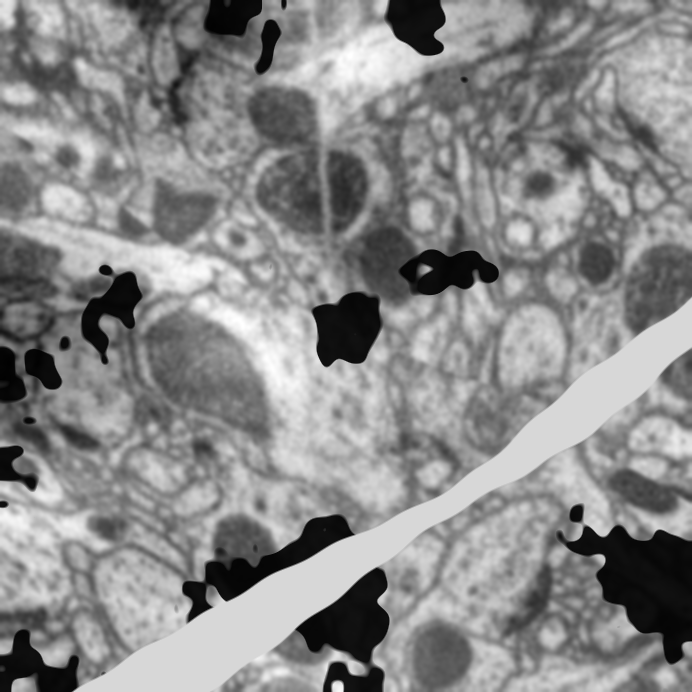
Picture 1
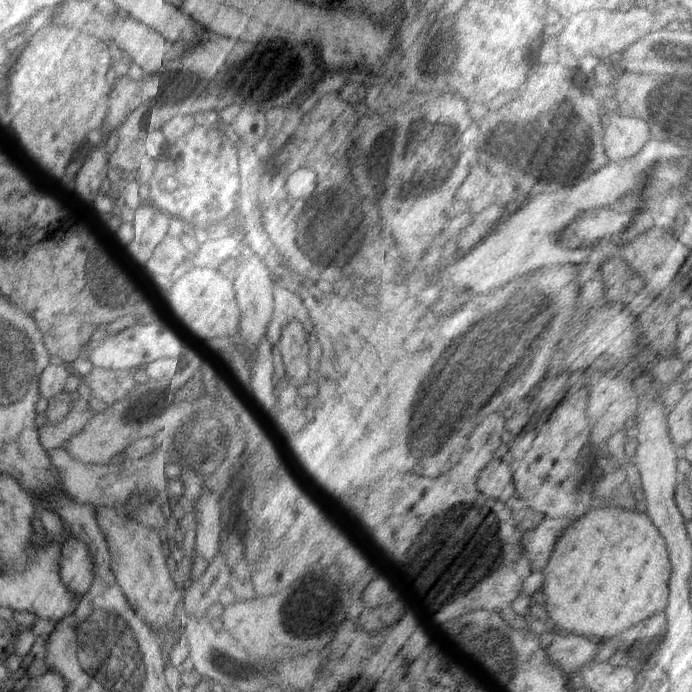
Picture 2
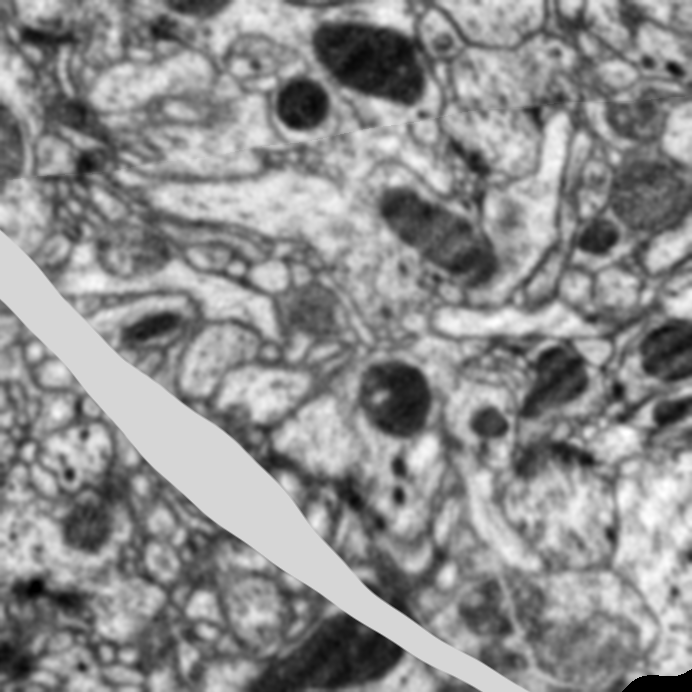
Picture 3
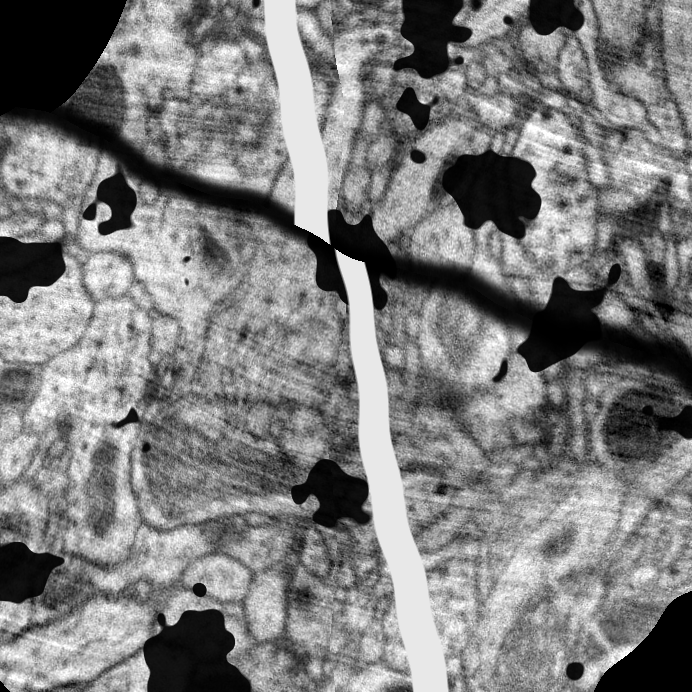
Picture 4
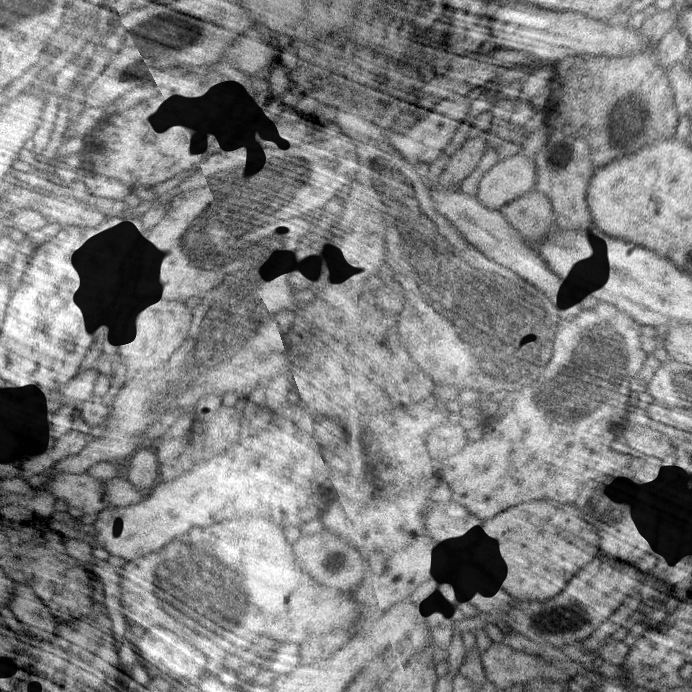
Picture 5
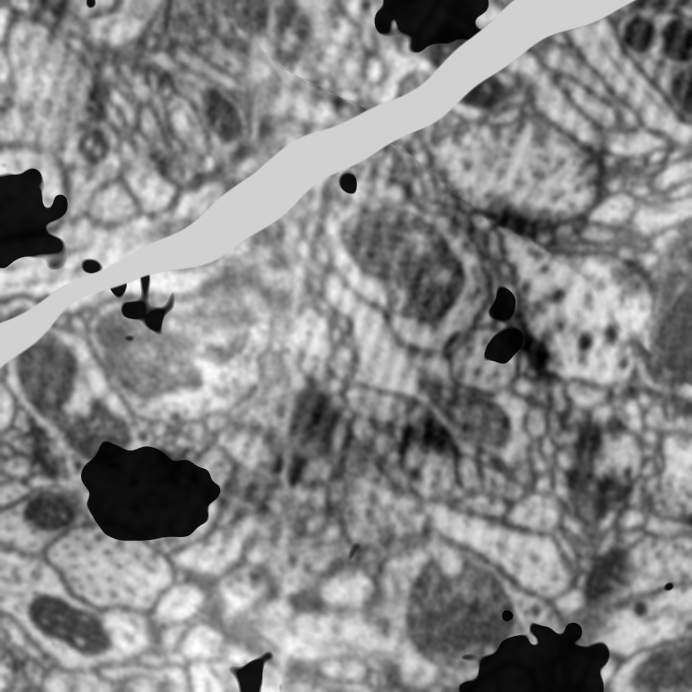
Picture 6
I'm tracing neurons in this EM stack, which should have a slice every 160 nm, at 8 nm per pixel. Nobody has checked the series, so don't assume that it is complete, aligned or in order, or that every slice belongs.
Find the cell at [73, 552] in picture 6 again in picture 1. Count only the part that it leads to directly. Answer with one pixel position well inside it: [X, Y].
[143, 605]

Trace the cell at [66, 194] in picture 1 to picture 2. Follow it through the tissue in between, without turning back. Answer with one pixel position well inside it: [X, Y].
[627, 134]

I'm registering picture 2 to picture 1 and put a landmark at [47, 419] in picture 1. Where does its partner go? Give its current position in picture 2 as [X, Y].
[671, 361]

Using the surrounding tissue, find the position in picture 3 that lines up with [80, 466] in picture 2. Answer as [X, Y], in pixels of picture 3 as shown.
[6, 355]

